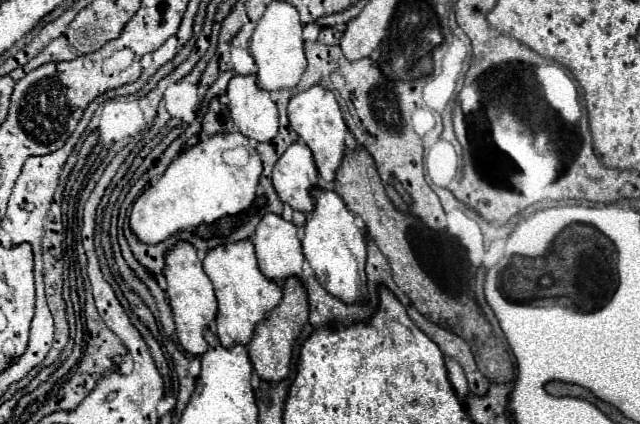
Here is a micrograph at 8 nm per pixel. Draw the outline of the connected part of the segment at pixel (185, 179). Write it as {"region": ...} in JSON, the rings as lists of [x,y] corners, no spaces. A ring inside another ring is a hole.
{"region":[[[218,133],[214,137],[206,137],[202,143],[180,153],[168,165],[164,175],[134,201],[129,216],[130,229],[142,243],[156,245],[184,229],[198,227],[202,223],[210,225],[226,215],[238,215],[252,205],[260,175],[262,161],[248,137],[242,133]],[[236,147],[244,147],[248,151],[246,167],[226,165],[222,161],[224,151]]]}

